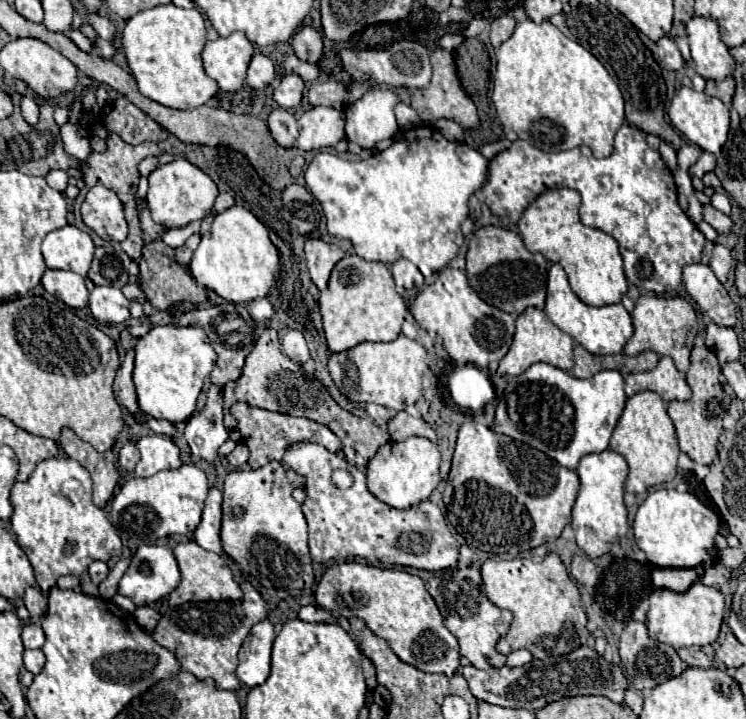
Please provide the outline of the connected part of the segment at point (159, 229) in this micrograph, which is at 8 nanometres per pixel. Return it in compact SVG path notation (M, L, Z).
M137 203L139 211L139 221L141 221L142 237L145 243L160 239L161 235L167 231L167 228L157 224L151 219L147 203Z

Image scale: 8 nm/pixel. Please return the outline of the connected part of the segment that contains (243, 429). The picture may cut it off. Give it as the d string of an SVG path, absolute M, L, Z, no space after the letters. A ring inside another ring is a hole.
M235 403L231 407L233 417L239 421L239 433L243 437L243 443L249 447L251 455L249 455L249 465L253 469L269 463L269 461L283 461L283 449L287 449L289 445L297 443L297 441L307 441L307 443L317 443L323 445L327 451L341 451L341 441L339 437L325 425L315 423L311 419L303 419L303 417L291 417L291 415L283 415L283 413L273 413L273 411L265 411L265 409L253 409L245 403Z

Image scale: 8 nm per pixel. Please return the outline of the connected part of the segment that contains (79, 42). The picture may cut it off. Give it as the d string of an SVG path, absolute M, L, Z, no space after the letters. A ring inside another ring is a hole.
M69 31L69 39L71 39L81 51L85 51L85 53L93 53L93 51L95 51L93 45L91 45L91 41L89 41L81 31Z

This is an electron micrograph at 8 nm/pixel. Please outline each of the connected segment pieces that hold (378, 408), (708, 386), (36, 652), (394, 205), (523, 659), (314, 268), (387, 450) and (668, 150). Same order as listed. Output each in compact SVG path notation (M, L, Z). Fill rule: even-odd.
M367 403L367 405L365 405L365 411L369 413L369 417L371 417L381 429L387 429L387 423L389 423L389 419L391 419L391 415L393 415L389 409L385 409L383 405Z
M693 347L691 367L687 373L687 383L693 391L693 397L685 403L671 401L667 405L667 413L677 429L677 441L679 441L681 451L689 455L689 459L701 465L709 465L717 457L717 441L723 429L721 415L729 409L729 397L719 383L719 375L721 375L721 367L717 363L715 353L707 347Z
M27 649L25 651L25 669L33 675L39 675L45 665L45 655L41 649Z
M419 125L401 131L385 151L375 153L367 161L351 163L331 153L317 153L305 171L305 181L307 189L323 207L329 235L349 239L355 253L367 261L391 265L401 257L409 259L429 285L463 245L461 223L469 215L469 197L487 181L487 165L489 161L469 145L451 143L439 133L439 129Z
M519 649L519 651L513 651L513 653L507 655L507 663L505 665L507 667L523 667L523 665L527 665L531 661L533 661L531 653L527 649Z
M311 239L305 243L305 261L307 261L309 277L319 289L327 287L331 269L343 257L345 257L345 251L341 251L333 243L325 243L321 239Z
M425 437L389 441L379 447L375 457L367 465L367 487L377 499L385 501L387 505L393 505L395 509L407 509L409 505L417 505L417 501L429 499L429 495L441 481L439 463L441 453L437 445Z
M661 143L659 153L661 153L663 161L667 163L667 167L669 167L671 171L675 171L675 169L677 169L677 157L675 157L675 149L673 149L669 143Z

